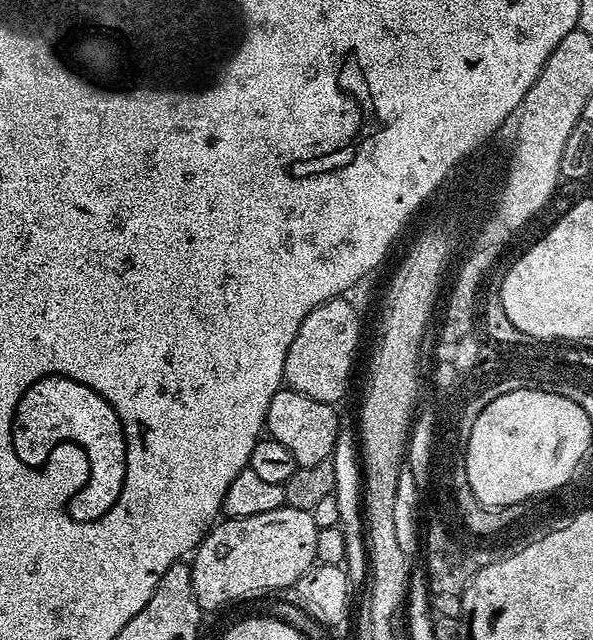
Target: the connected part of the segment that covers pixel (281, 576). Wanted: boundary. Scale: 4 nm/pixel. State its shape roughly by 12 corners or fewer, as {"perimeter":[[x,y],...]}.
{"perimeter":[[313,512],[222,518],[191,555],[202,612],[292,588]]}

